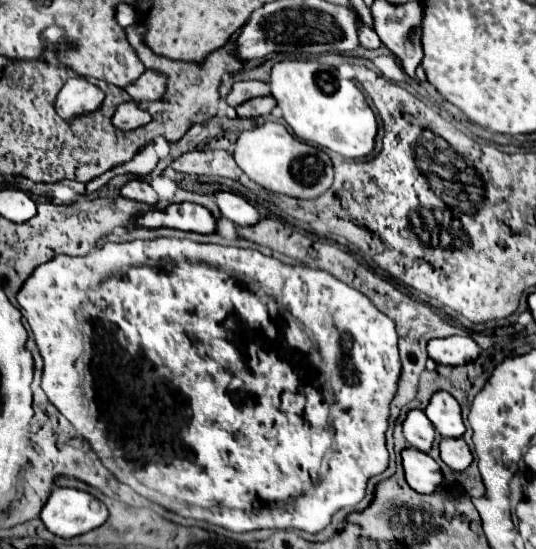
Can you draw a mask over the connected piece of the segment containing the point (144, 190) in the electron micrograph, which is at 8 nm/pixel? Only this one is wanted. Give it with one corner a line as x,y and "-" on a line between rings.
130,180
122,190
120,194
124,198
130,198
130,200
136,200
136,202
142,202
142,204
148,204
148,206
154,206
158,202
158,194
154,192
154,188
148,184
148,182
140,182
140,180

